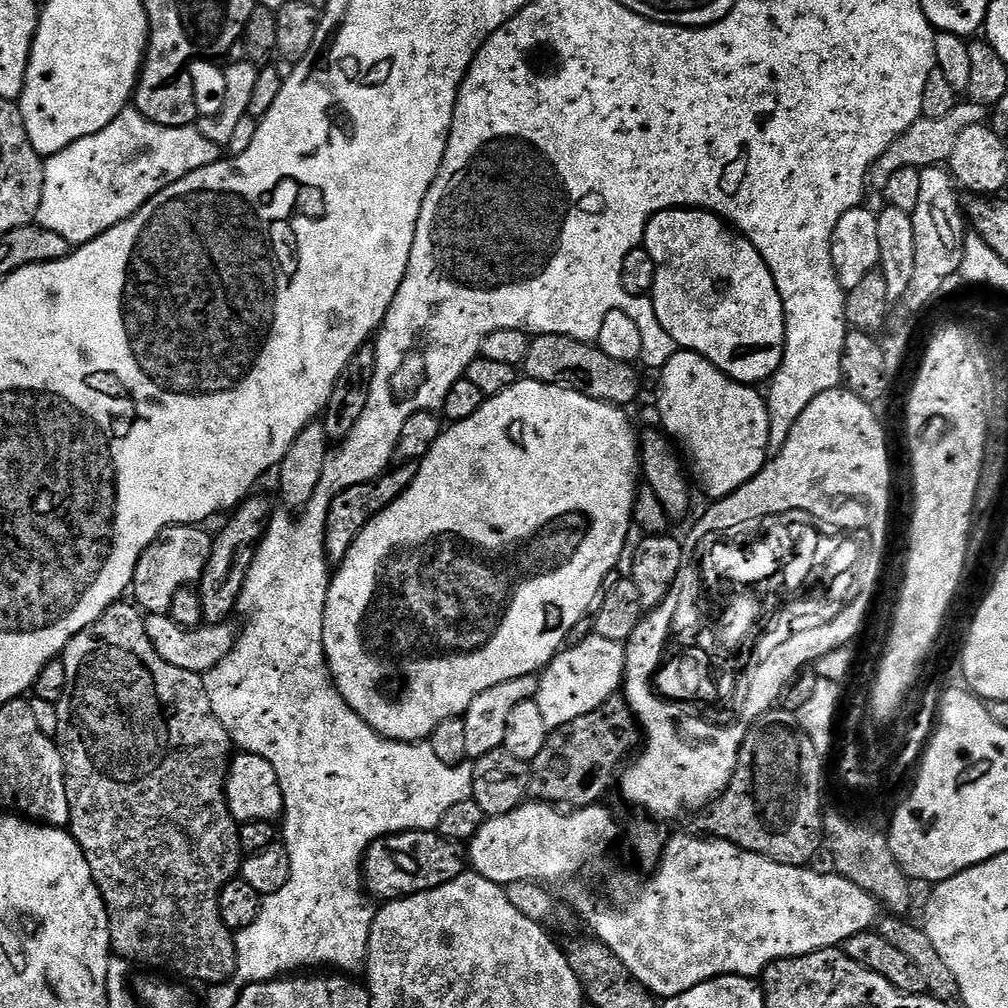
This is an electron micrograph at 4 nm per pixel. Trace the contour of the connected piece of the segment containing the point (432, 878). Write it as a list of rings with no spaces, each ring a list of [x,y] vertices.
[[[439,831],[397,832],[395,836],[383,836],[368,847],[362,861],[362,884],[373,897],[376,895],[380,902],[387,902],[434,890],[461,876],[465,868],[466,856],[461,845],[441,836]]]

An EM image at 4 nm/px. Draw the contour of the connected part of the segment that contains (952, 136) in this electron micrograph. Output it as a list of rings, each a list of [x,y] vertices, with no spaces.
[[[957,102],[954,110],[950,114],[945,114],[943,118],[921,118],[906,130],[906,134],[898,137],[893,144],[872,163],[872,169],[868,172],[867,183],[882,190],[890,178],[890,174],[896,174],[903,168],[935,168],[947,165],[950,154],[954,152],[954,142],[958,142],[958,134],[966,130],[966,126],[983,124],[990,116],[989,109],[978,106],[971,102]]]

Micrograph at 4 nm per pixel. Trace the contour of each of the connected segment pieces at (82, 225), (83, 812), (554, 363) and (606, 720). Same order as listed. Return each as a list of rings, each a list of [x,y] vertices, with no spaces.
[[[122,111],[118,118],[114,118],[114,122],[110,122],[110,126],[106,126],[98,134],[79,139],[58,155],[45,159],[42,201],[39,202],[35,221],[40,227],[62,235],[70,246],[80,247],[128,220],[166,186],[176,184],[194,170],[202,170],[216,163],[221,156],[221,145],[210,142],[210,138],[203,136],[199,127],[163,128],[157,124],[149,124],[141,112]]]
[[[132,602],[111,604],[102,614],[102,618],[86,626],[86,630],[79,632],[64,647],[62,659],[66,666],[68,691],[66,702],[56,705],[58,730],[55,739],[64,759],[64,785],[70,806],[68,828],[78,846],[84,851],[86,862],[90,862],[94,882],[104,896],[108,926],[112,930],[113,953],[133,965],[149,964],[152,968],[161,968],[164,971],[161,973],[171,974],[184,982],[197,980],[200,984],[219,986],[231,981],[232,973],[236,970],[236,942],[233,933],[229,932],[228,927],[222,922],[218,910],[218,897],[226,882],[237,879],[242,863],[240,829],[238,822],[230,814],[228,799],[224,794],[224,781],[228,779],[228,765],[234,752],[234,745],[210,706],[210,698],[204,689],[203,675],[190,670],[178,670],[178,666],[170,666],[170,662],[162,662],[162,658],[158,658],[154,646],[150,646],[150,638],[146,638],[141,609]]]
[[[569,336],[535,337],[529,343],[522,365],[523,375],[527,379],[581,392],[595,400],[617,406],[628,406],[639,394],[640,384],[636,381],[636,370],[631,364],[618,362],[607,354],[602,354],[602,350],[595,343],[575,340]]]
[[[607,700],[596,710],[590,710],[590,714],[582,714],[582,718],[574,718],[574,722],[549,731],[542,750],[538,750],[538,758],[530,762],[527,795],[533,801],[553,806],[563,805],[565,800],[569,809],[599,804],[605,799],[608,787],[611,784],[613,787],[618,769],[625,763],[624,755],[637,744],[638,720],[628,701]]]

